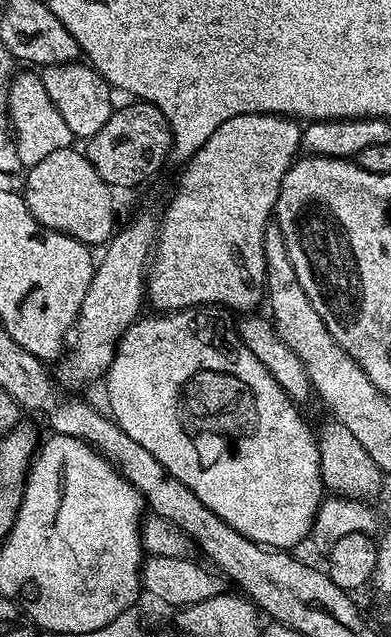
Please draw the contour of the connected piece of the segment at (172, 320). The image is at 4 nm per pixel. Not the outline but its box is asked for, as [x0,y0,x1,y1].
[103,307,323,551]

